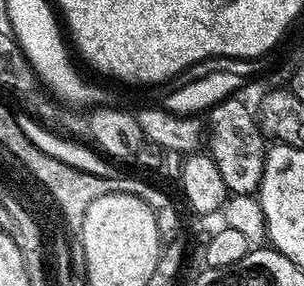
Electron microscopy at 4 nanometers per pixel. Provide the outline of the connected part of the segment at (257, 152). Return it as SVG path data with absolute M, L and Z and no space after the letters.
M225 99L207 112L206 149L218 167L229 194L253 196L259 190L262 179L266 143L253 110L251 113L239 99Z

